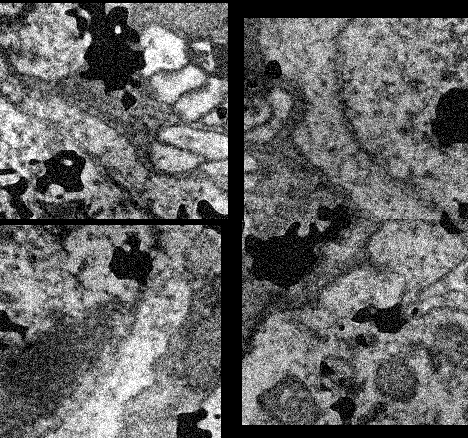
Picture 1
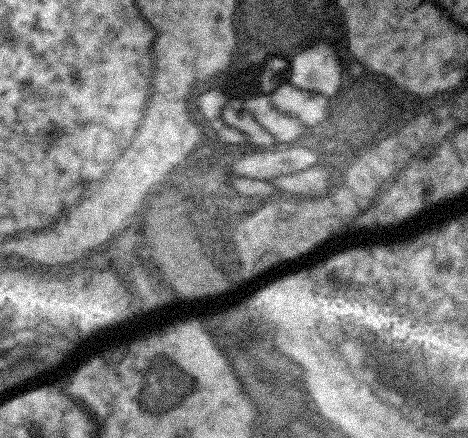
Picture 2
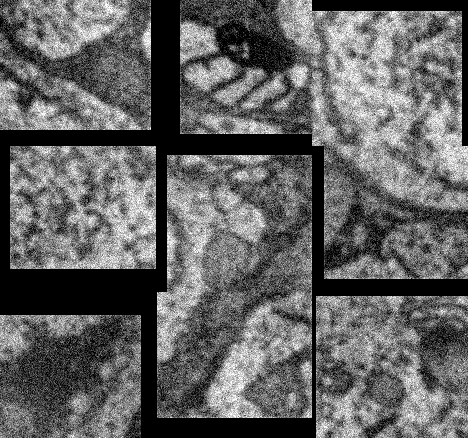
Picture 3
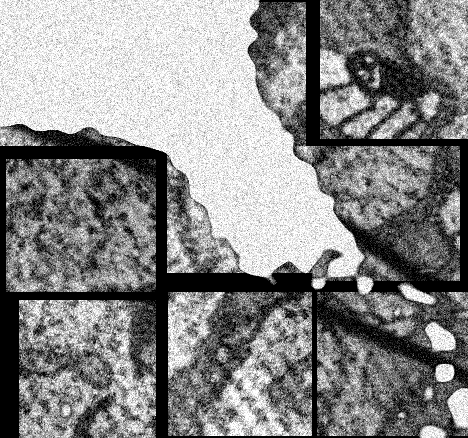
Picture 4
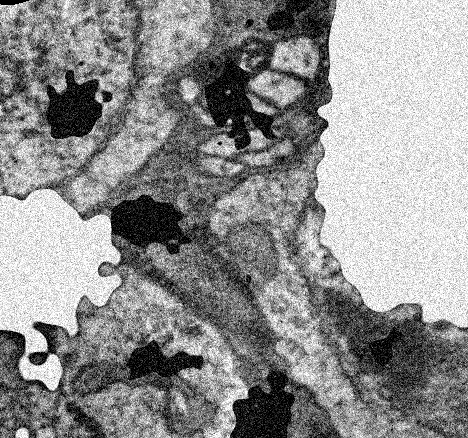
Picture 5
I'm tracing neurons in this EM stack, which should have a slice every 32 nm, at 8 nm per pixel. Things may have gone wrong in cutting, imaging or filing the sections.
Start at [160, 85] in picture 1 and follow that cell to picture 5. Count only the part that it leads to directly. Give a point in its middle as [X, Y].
[281, 90]

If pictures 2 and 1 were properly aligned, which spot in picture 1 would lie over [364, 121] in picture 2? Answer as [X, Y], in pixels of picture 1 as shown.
[115, 101]

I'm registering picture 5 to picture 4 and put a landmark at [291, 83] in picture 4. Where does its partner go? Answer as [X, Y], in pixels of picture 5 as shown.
[332, 388]

